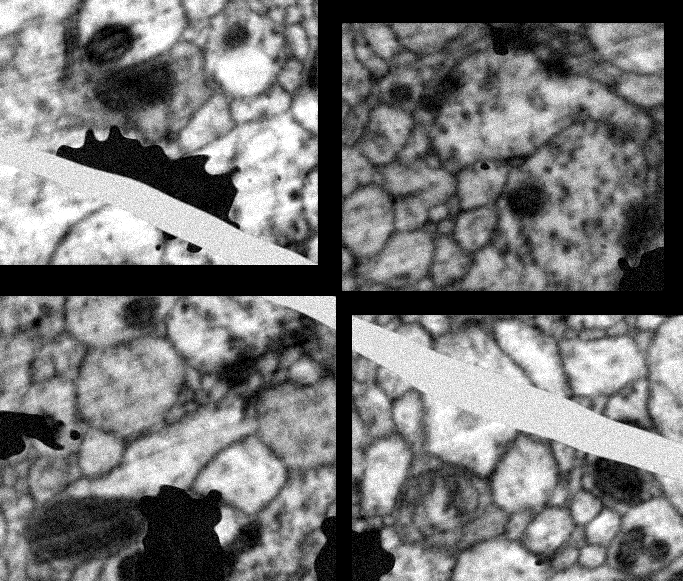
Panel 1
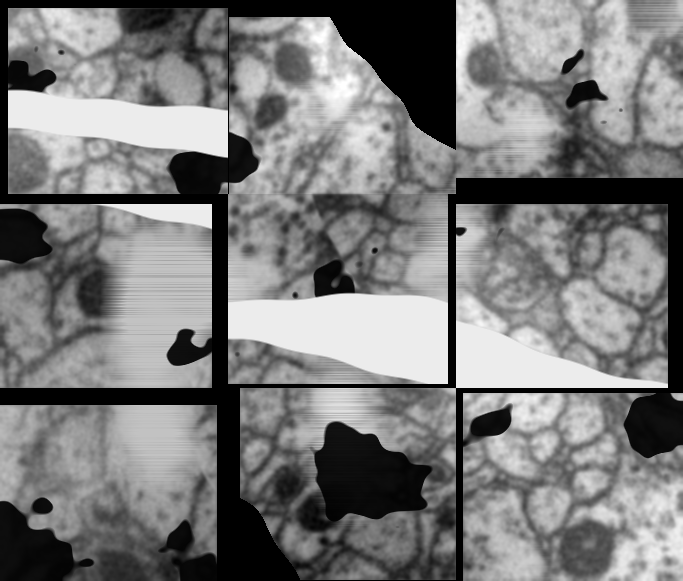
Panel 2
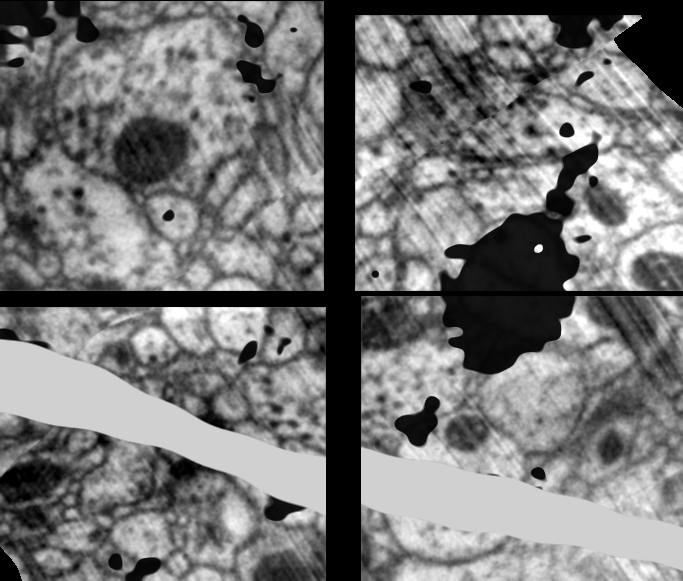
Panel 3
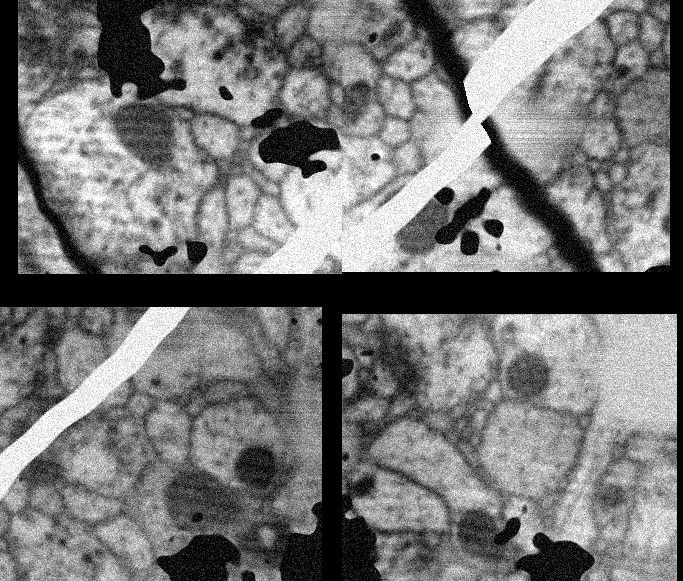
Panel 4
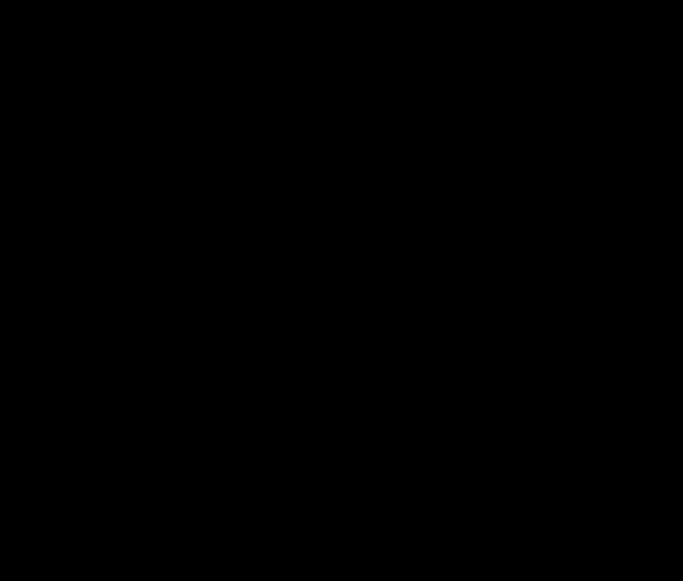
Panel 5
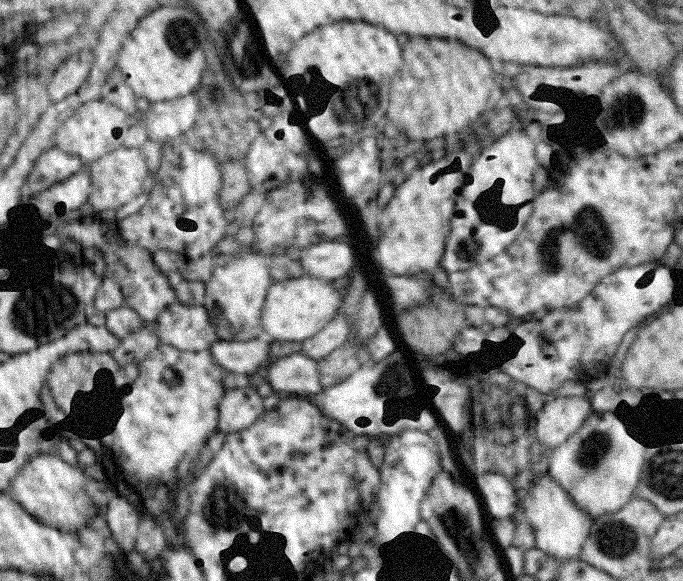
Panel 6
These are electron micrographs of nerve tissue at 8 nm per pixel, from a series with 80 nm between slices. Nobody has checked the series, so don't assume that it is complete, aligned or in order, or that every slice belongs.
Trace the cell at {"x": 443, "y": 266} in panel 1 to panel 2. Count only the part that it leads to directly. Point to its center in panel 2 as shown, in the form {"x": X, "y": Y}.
{"x": 603, "y": 452}

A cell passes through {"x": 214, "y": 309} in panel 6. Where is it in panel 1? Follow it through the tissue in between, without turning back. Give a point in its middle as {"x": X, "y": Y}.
{"x": 434, "y": 186}

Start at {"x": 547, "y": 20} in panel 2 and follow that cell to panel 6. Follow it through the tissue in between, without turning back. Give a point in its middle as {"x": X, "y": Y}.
{"x": 441, "y": 88}

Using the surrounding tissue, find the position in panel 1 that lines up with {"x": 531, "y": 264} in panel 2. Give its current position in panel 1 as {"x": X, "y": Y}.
{"x": 431, "y": 541}

